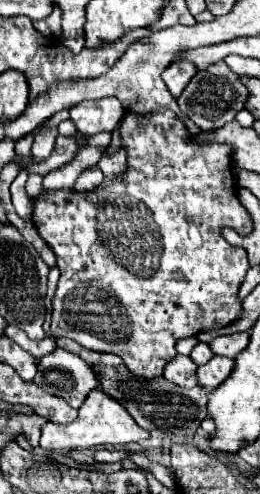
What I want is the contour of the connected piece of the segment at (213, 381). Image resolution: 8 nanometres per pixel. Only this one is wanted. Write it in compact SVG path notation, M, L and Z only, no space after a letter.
M214 355L206 365L198 367L198 383L204 387L218 387L234 371L234 359Z

